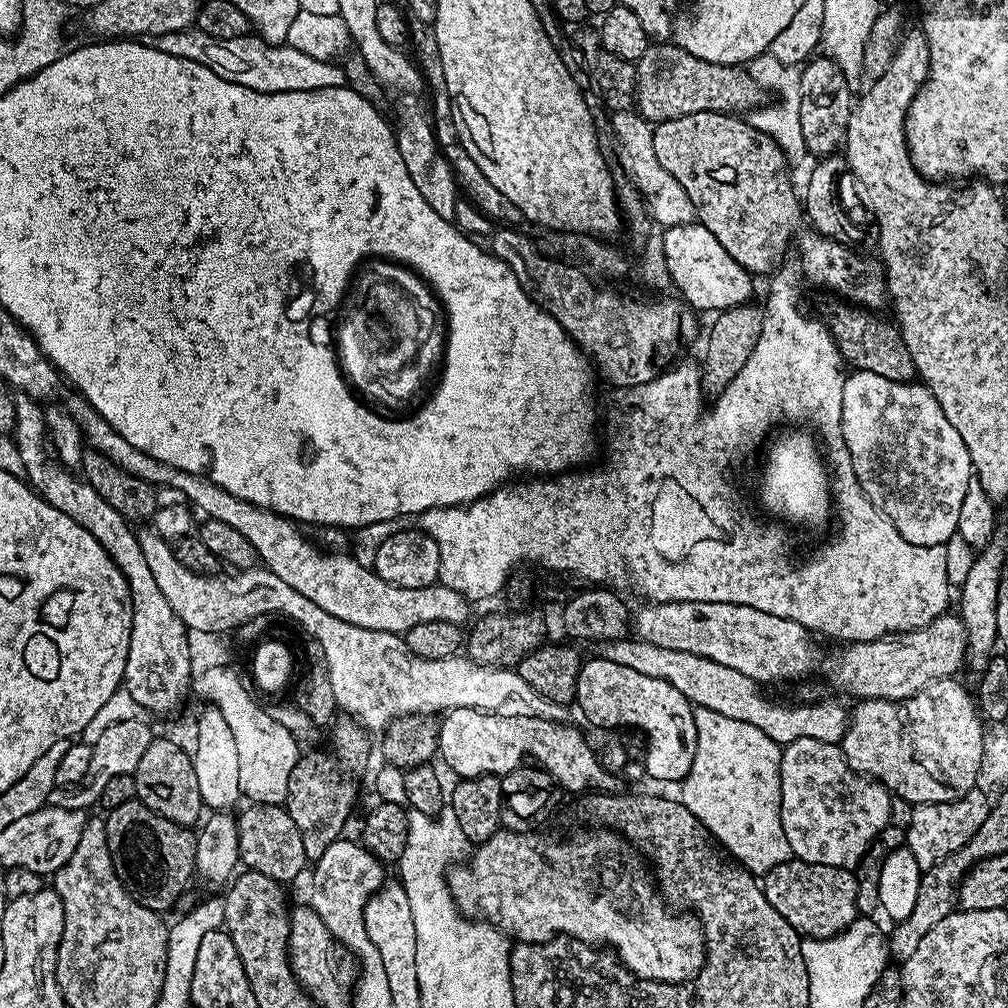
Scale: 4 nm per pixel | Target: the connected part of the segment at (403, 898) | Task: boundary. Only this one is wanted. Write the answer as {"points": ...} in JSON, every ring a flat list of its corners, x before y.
{"points":[[387,883,375,895,369,897,364,905,364,929,370,940,374,942,374,946,378,948,393,999,396,997,396,988,408,988,408,980,412,980,412,976,418,976,417,950,420,947,420,941,414,929,410,900,402,884]]}

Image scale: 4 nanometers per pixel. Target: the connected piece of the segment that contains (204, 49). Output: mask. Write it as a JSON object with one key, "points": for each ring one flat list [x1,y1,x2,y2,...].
{"points":[[187,30,155,37,154,46,166,54,198,62,214,70,218,78,226,78,226,82,241,84,259,92,305,92,323,88,343,88,346,84,344,70,339,63,312,58,286,43,268,44,256,34,219,40,199,30]]}

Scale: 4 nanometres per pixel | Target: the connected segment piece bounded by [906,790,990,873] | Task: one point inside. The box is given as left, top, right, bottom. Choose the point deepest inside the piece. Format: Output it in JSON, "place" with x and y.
{"place":[934,831]}

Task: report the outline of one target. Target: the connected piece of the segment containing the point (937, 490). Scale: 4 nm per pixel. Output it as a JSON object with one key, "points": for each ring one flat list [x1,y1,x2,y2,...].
{"points":[[859,370,849,371,845,375,844,389,842,390,842,438,846,442,846,450,850,450,854,474,866,494,866,498,877,511,897,527,906,542,913,543,914,546,934,547,947,544,949,538,957,535,956,527,958,526,958,513,962,511,962,498,966,498,966,486,974,479,970,450,966,450,966,442,962,442,958,430,954,430,954,426,950,426,950,418,946,418,946,414,942,414,942,406,938,406,938,398,934,398,934,394,929,388,925,388,920,382,888,381,881,374]]}

